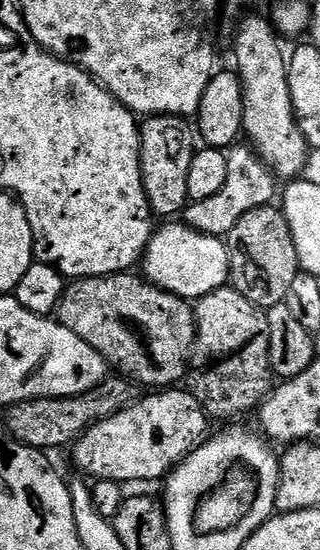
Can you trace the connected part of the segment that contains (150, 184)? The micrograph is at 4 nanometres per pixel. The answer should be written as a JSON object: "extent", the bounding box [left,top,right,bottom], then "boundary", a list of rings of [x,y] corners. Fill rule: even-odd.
{"extent":[139,115,196,219],"boundary":[[[168,115],[165,117],[149,117],[146,118],[139,126],[139,158],[141,159],[141,179],[145,195],[149,199],[149,207],[152,214],[159,219],[175,219],[182,214],[187,208],[189,202],[187,199],[187,172],[189,171],[189,163],[193,163],[193,155],[195,154],[196,142],[191,142],[191,133],[193,137],[193,129],[191,129],[186,120],[178,115]]]}

